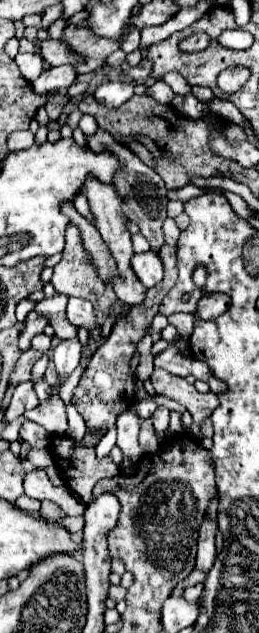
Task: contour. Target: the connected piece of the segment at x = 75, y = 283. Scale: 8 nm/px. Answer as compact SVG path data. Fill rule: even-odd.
M71 224L65 230L65 248L63 260L53 266L51 276L53 286L63 286L63 294L77 296L83 300L99 300L103 294L103 282L93 272L89 264L89 256L85 256L81 248L81 238L77 236L77 228Z

